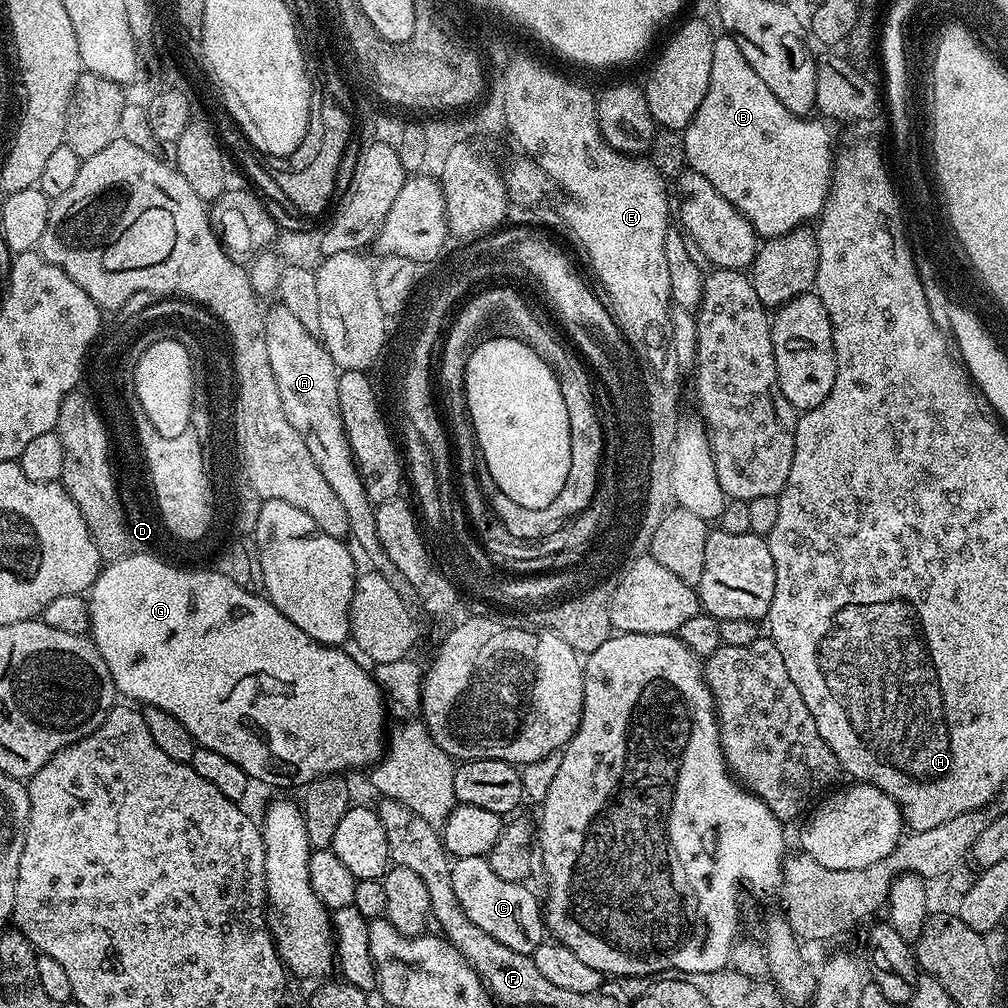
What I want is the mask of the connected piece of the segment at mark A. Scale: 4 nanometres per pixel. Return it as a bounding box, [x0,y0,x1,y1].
[265,306,414,601]

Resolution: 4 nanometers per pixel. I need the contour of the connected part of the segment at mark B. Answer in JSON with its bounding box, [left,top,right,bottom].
[682,35,834,237]

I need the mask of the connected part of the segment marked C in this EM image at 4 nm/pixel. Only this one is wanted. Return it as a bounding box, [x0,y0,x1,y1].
[452,856,546,954]

